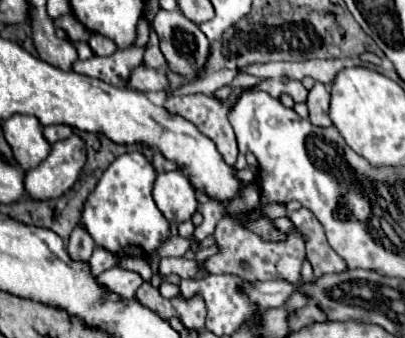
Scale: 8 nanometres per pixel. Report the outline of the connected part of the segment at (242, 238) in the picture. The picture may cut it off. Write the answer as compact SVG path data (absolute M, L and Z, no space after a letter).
M267 205L265 215L271 215L281 231L287 233L287 241L283 243L265 243L261 241L255 233L249 229L241 227L229 217L223 217L213 231L213 241L217 245L217 253L203 259L203 261L191 261L187 257L163 257L159 263L159 271L163 275L177 273L179 277L195 277L199 273L233 273L243 279L255 279L255 281L267 281L267 279L287 279L287 281L297 281L301 263L305 261L305 243L301 239L301 233L295 229L295 225L289 221L285 215L285 205Z

